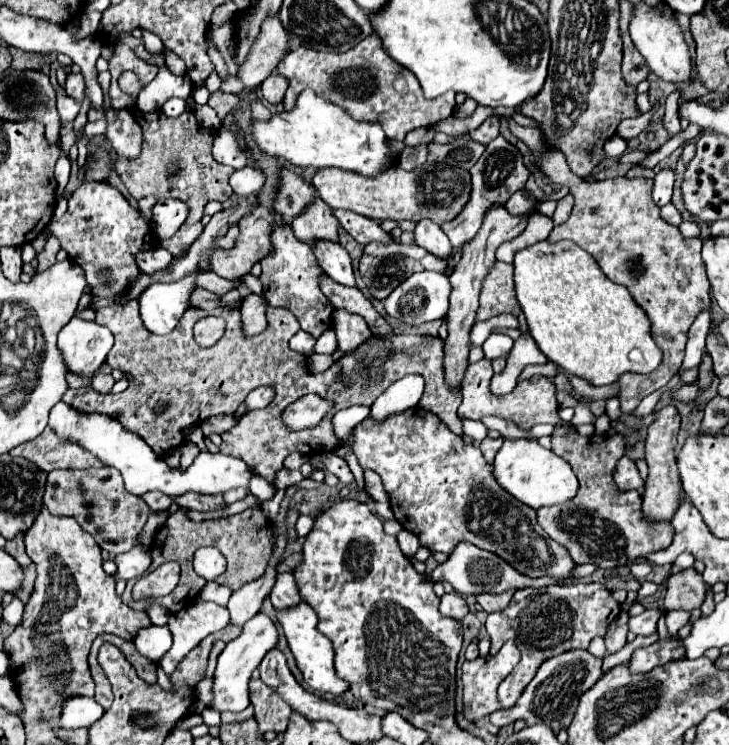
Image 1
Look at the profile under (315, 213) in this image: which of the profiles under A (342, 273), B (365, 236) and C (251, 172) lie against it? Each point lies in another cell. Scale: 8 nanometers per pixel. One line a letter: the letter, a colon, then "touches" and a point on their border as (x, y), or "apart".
A: touches (324, 240)
B: touches (335, 217)
C: apart

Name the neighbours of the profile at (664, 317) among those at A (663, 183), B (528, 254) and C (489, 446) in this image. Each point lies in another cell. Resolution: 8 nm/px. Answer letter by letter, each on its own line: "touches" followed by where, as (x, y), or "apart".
A: touches (651, 195)
B: touches (630, 295)
C: apart

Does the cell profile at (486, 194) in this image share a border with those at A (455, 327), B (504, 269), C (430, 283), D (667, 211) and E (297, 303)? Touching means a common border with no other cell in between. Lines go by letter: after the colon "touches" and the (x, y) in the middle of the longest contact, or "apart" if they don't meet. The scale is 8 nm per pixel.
A: touches (482, 221)
B: apart
C: apart
D: apart
E: apart

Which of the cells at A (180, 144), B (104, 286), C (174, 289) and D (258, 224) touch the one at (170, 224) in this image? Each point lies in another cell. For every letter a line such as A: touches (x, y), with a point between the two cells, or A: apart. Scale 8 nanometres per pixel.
A: touches (183, 221)
B: touches (151, 232)
C: apart
D: apart

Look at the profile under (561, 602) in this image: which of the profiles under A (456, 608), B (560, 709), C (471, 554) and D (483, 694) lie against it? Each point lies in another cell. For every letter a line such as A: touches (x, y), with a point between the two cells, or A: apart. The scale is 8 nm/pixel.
A: apart
B: touches (537, 671)
C: touches (539, 587)
D: touches (511, 669)

